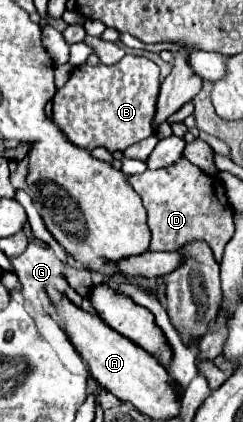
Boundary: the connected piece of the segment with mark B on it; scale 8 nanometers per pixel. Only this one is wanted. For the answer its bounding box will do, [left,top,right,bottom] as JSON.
[52,55,160,153]

